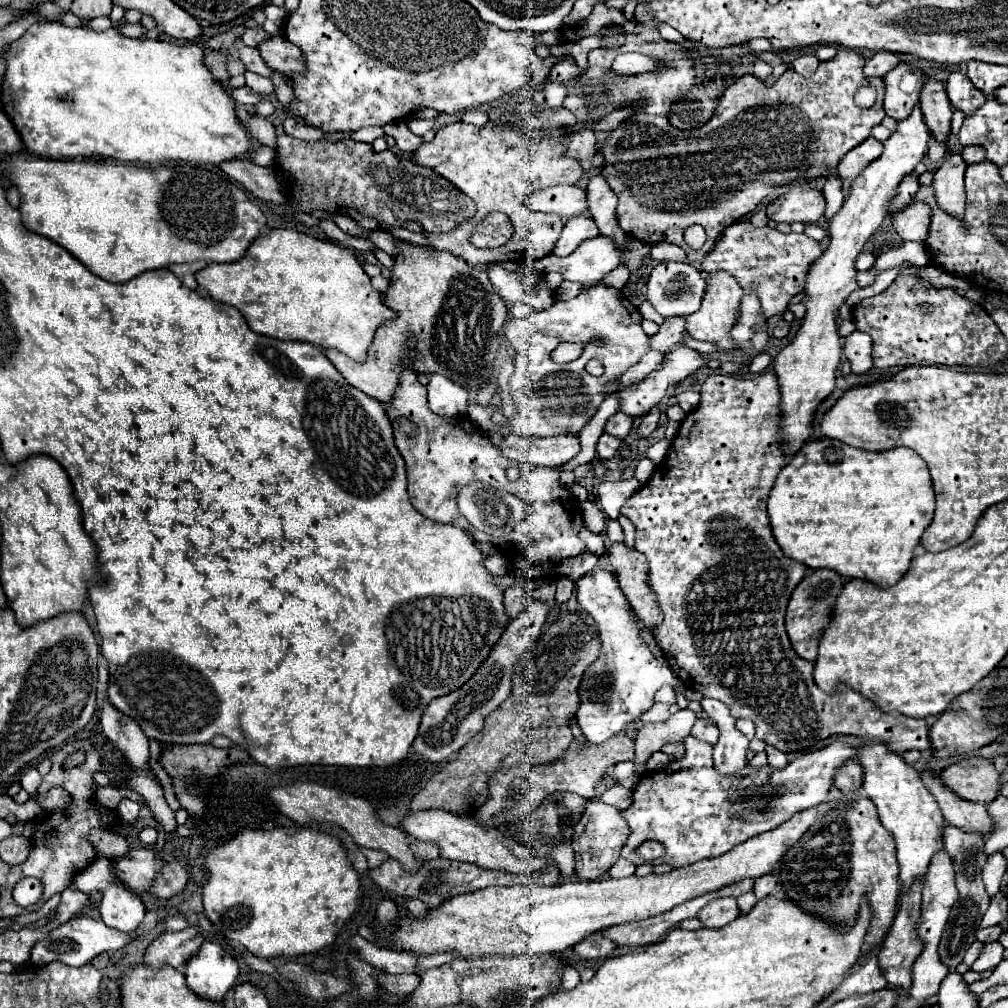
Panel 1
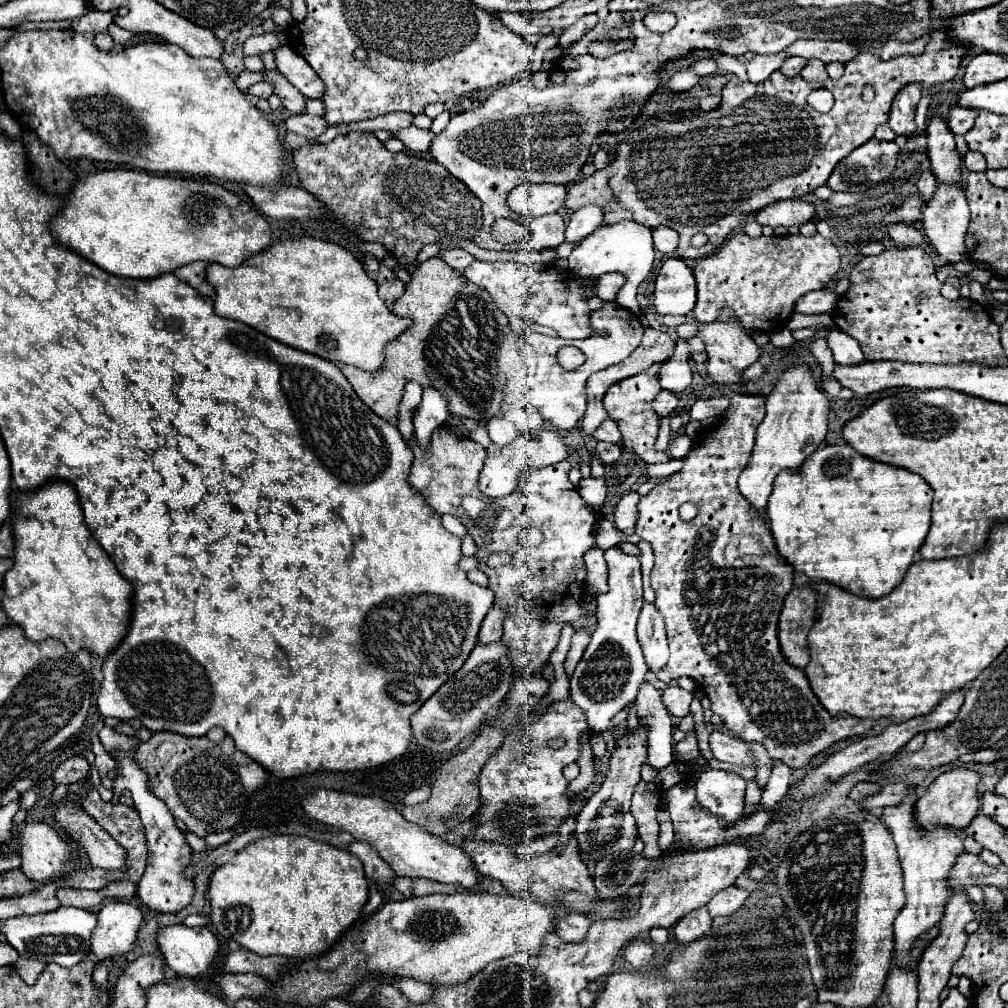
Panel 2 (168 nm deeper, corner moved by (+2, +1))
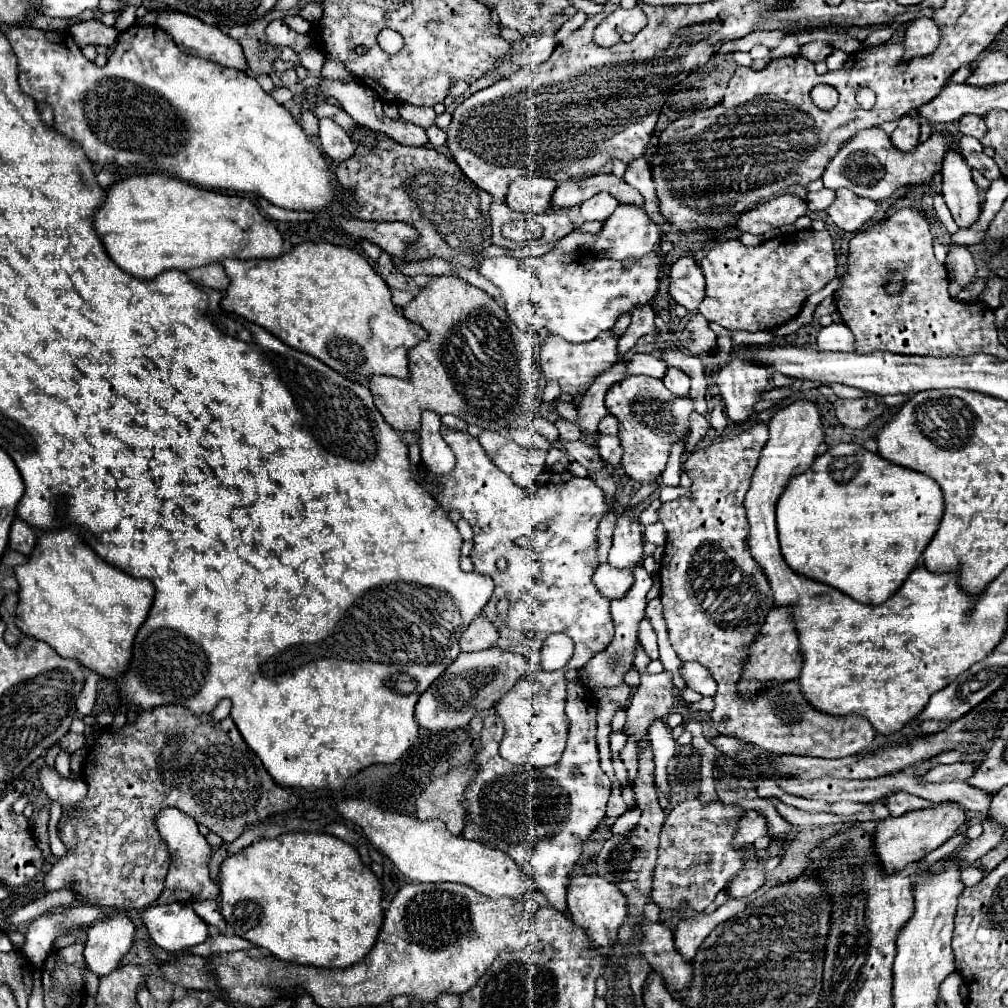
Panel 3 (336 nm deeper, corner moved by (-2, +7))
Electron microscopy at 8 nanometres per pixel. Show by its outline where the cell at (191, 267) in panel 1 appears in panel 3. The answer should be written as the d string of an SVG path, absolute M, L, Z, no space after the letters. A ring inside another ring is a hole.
M208 263L206 267L190 269L188 277L200 287L212 287L218 291L224 291L228 287L228 277L226 277L220 263Z

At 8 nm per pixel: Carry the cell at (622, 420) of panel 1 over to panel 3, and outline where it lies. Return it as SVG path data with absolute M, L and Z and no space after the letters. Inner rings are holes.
M606 415L600 425L598 425L598 431L602 435L618 435L618 419L614 419L614 415Z

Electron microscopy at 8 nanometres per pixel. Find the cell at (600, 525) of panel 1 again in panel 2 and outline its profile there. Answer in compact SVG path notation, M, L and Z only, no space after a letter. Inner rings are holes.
M586 477L578 483L578 493L588 505L604 505L606 499L606 477Z

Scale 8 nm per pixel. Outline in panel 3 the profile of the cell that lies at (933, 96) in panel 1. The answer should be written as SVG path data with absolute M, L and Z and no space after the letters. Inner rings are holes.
M950 149L942 163L942 195L958 227L970 227L980 213L980 193L970 165L960 151Z

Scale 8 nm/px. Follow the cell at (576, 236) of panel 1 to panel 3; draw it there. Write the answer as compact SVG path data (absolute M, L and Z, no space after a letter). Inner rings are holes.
M598 193L580 205L580 213L586 221L606 221L616 207L618 207L618 201L612 195Z

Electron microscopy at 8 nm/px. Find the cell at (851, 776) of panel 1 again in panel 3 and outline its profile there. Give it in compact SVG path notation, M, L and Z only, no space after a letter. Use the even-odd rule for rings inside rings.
M896 791L894 795L888 795L888 799L882 799L882 803L888 807L890 815L904 815L906 811L912 809L922 809L922 807L930 807L932 803L914 795L908 795L904 791Z

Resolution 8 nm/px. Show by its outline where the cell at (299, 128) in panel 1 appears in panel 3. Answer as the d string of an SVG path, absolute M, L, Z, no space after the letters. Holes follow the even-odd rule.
M322 119L320 121L318 139L320 139L322 151L330 159L344 161L354 153L354 145L352 145L352 139L348 137L348 133L342 131L342 127L338 127L338 123L334 123L330 119Z

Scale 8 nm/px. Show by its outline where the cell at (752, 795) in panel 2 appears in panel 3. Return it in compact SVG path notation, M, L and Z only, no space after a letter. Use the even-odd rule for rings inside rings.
M745 811L740 823L740 831L736 833L736 843L750 847L758 837L764 837L768 833L768 823L758 811Z

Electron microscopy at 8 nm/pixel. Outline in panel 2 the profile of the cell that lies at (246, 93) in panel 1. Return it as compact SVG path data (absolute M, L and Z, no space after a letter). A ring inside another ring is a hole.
M260 81L260 83L252 85L248 91L250 97L270 97L272 93L274 93L274 85L270 81Z

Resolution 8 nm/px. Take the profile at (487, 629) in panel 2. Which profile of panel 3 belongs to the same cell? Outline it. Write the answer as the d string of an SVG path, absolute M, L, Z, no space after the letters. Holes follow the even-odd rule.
M482 615L476 617L470 627L460 637L460 649L462 651L482 651L498 641L498 629L490 623L490 619L484 619Z

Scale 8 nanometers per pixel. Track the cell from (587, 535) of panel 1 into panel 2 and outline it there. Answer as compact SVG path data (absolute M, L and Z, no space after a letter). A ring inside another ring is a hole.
M590 549L586 553L586 585L594 591L592 595L608 591L608 567L604 561L604 551Z

